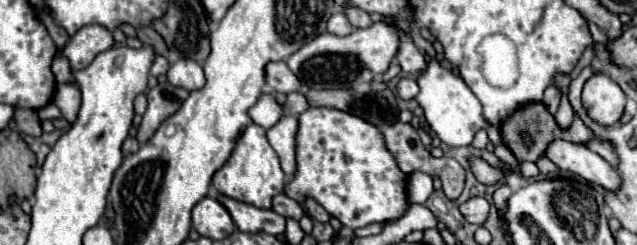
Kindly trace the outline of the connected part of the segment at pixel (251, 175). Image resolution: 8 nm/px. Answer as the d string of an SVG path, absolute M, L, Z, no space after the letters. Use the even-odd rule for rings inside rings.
M248 125L244 129L244 133L238 137L236 147L232 151L232 155L228 157L228 161L214 173L212 177L212 185L222 193L228 195L236 201L254 205L254 207L262 207L262 209L270 209L272 207L272 197L276 193L284 191L284 171L280 169L280 161L276 151L270 147L268 139L266 139L266 131L260 125Z

